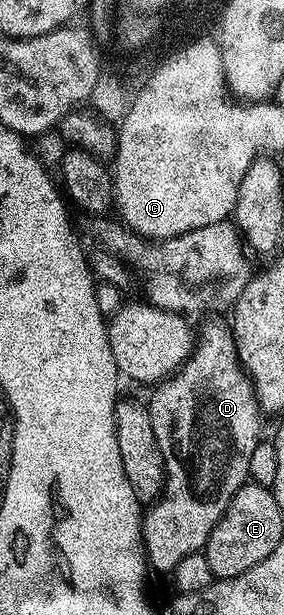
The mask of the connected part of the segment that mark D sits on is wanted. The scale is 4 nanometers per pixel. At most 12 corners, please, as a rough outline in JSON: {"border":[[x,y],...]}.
{"border":[[203,326],[148,407],[166,487],[153,571],[205,549],[264,408],[233,331]]}

